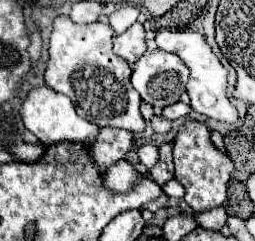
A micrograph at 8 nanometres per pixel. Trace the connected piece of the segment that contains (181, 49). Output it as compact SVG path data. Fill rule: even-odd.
M162 29L156 35L156 43L158 43L158 49L168 51L168 53L176 53L188 65L190 79L188 79L186 91L190 95L190 107L196 113L202 113L208 119L216 119L216 121L222 121L222 123L234 123L238 119L236 107L228 101L228 69L212 53L210 45L202 39L202 33Z

